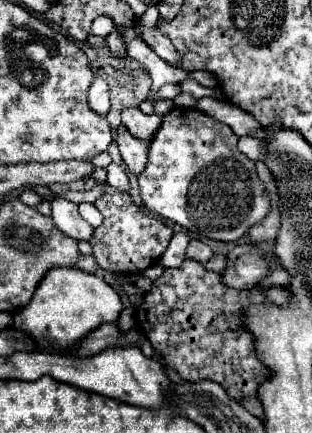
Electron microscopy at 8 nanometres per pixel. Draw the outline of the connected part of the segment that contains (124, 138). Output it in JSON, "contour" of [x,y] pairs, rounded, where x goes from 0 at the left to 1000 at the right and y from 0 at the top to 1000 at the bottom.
{"contour":[[[388,286],[375,296],[375,337],[381,337],[381,356],[388,356],[407,393],[426,397],[433,406],[446,406],[471,383],[478,328],[439,328],[439,319],[426,319],[413,309],[413,300],[401,300],[401,291]]]}

